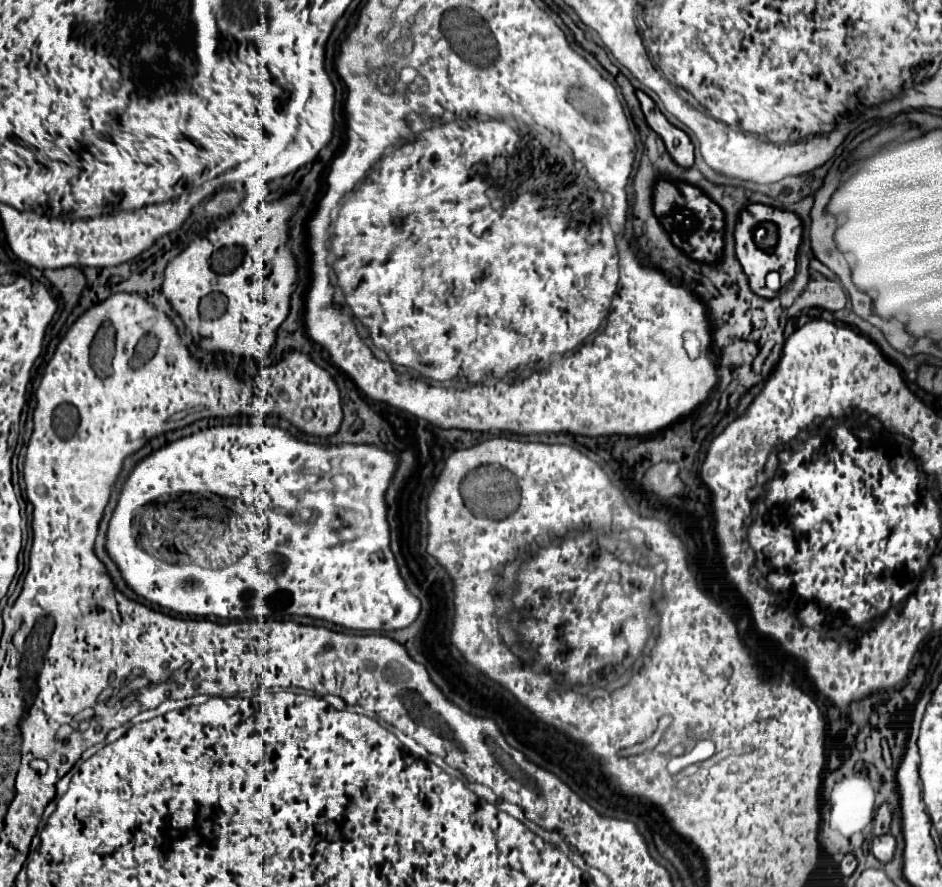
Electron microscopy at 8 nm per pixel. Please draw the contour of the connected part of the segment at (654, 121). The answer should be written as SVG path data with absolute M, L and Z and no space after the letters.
M637 90L637 98L641 102L641 108L643 108L643 114L647 118L647 124L651 126L651 130L655 130L661 136L661 140L665 142L667 152L673 158L673 162L677 166L681 166L681 168L691 168L693 166L693 144L691 144L689 136L683 130L675 128L663 116L659 112L659 108L655 106L655 102L647 94Z

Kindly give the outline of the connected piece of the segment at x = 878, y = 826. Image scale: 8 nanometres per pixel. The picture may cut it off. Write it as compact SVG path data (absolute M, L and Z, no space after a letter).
M881 804L877 808L877 814L875 814L875 820L873 820L873 834L879 836L879 834L887 834L889 832L889 826L891 826L891 810L887 804Z

